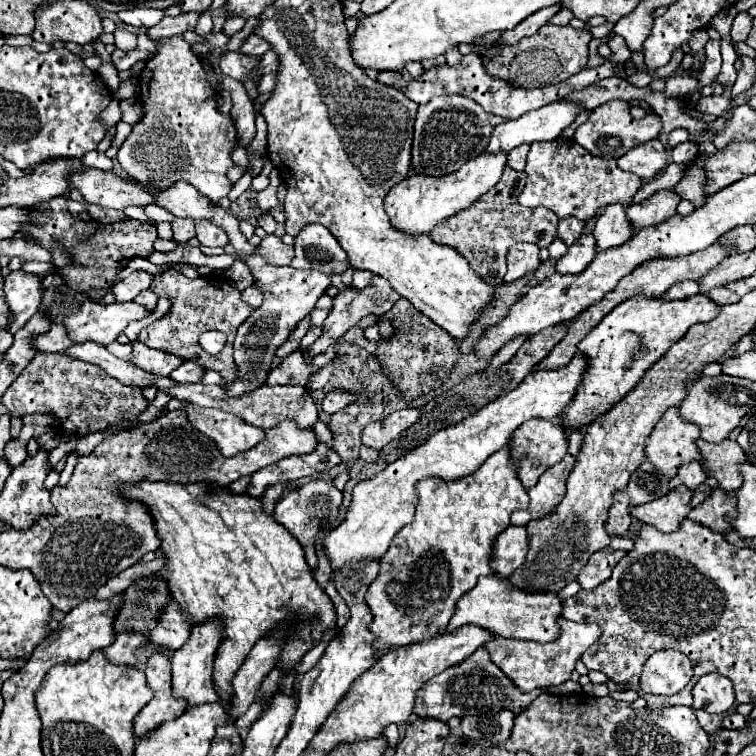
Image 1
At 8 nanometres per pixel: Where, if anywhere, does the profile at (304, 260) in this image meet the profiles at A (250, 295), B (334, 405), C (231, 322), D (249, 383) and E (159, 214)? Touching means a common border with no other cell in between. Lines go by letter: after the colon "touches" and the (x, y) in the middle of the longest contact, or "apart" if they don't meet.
A: apart
B: apart
C: apart
D: touches (311, 269)
E: apart

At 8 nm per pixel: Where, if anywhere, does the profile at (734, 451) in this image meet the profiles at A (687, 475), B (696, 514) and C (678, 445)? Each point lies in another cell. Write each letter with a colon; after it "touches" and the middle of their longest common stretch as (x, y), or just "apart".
A: touches (703, 468)
B: touches (725, 490)
C: touches (697, 448)

